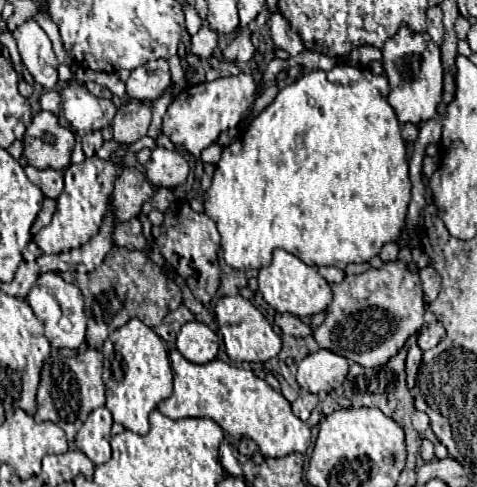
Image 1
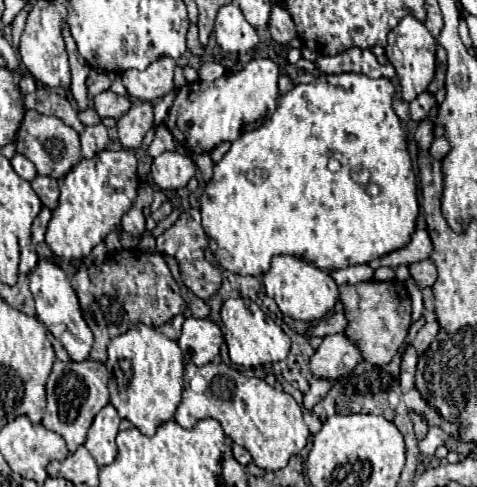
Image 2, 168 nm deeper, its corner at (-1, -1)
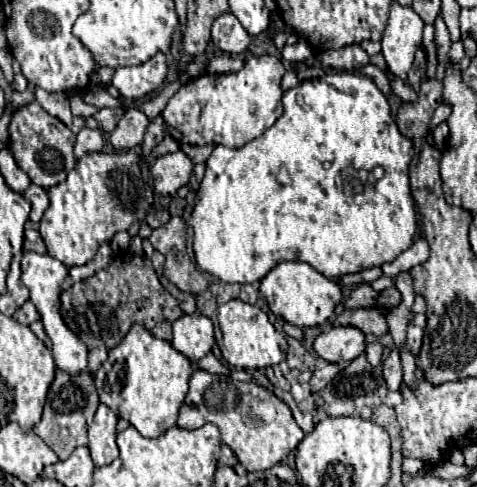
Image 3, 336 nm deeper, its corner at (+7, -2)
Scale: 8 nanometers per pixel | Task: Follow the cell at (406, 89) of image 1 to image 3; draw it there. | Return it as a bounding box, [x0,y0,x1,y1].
[380,1,424,81]

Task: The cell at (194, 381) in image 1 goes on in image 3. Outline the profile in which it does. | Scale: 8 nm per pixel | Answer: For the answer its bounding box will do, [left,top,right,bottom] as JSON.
[178,369,304,471]

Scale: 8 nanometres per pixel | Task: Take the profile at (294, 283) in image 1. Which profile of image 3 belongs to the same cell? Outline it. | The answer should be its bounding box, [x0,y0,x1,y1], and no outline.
[260,261,342,327]

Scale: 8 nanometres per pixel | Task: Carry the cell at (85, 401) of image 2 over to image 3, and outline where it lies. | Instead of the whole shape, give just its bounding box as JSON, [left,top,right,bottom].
[34,371,98,461]

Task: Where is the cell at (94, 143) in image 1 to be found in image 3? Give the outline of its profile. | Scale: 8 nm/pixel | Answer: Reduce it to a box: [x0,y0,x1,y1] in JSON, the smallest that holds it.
[74,127,104,159]

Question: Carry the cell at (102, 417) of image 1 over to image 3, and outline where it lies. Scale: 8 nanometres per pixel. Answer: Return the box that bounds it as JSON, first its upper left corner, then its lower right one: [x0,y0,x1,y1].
[88,405,118,467]

